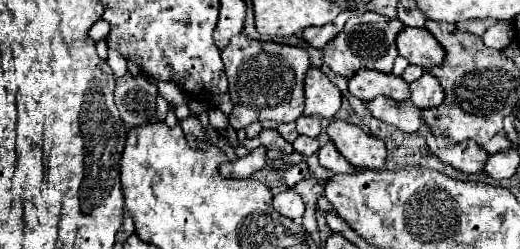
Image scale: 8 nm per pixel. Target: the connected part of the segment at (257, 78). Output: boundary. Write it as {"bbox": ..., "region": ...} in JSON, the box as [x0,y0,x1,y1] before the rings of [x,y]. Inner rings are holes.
{"bbox":[221,34,309,130],"region":[[[245,34],[233,36],[229,46],[221,50],[225,62],[225,74],[229,80],[229,96],[233,100],[233,112],[229,124],[239,130],[247,128],[251,122],[275,120],[275,122],[295,122],[305,108],[303,80],[309,64],[309,54],[301,46],[289,46],[279,42],[261,42]]]}

